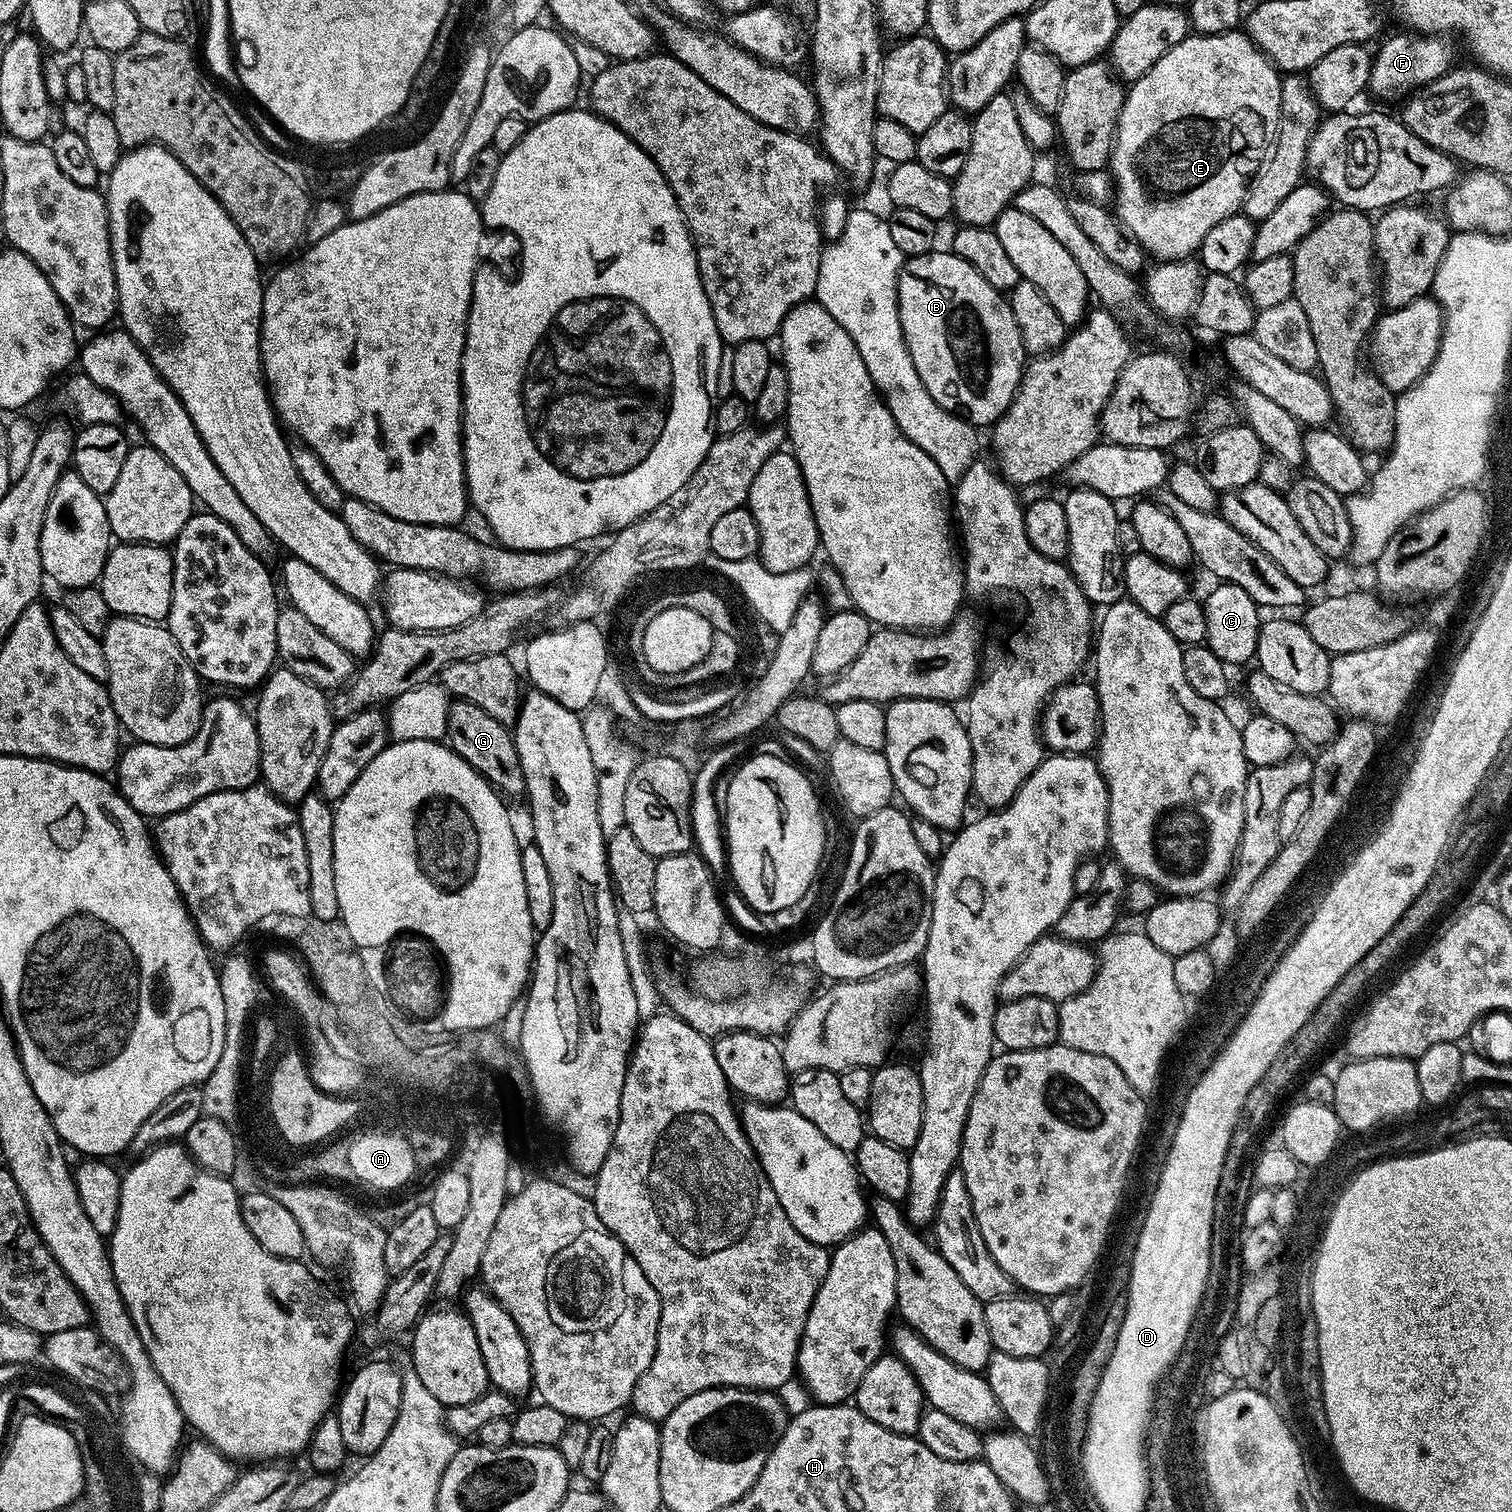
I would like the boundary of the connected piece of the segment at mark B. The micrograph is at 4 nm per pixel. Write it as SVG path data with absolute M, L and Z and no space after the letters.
M933 250L921 256L910 256L898 278L898 314L914 358L914 370L922 378L922 386L930 390L930 398L946 410L973 426L991 426L1003 418L1024 376L1026 353L1018 322L1009 297L999 292L970 262L958 258L950 250Z

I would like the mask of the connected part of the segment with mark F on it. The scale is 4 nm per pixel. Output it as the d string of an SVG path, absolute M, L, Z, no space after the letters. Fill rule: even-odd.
M1404 34L1392 36L1380 49L1375 49L1367 91L1380 100L1396 100L1411 94L1417 88L1434 82L1453 67L1452 48L1440 34ZM1404 92L1404 93L1403 93Z

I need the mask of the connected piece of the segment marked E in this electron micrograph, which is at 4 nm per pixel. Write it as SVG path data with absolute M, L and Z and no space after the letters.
M1233 30L1201 36L1190 34L1178 46L1166 50L1142 78L1131 81L1124 97L1124 105L1118 114L1116 137L1112 143L1112 156L1108 160L1108 168L1114 185L1114 211L1126 230L1138 238L1149 257L1157 256L1160 262L1171 262L1191 257L1199 253L1202 238L1206 238L1206 230L1210 226L1218 226L1222 218L1237 215L1244 207L1244 196L1248 192L1248 181L1255 176L1260 168L1260 161L1267 157L1271 147L1276 142L1276 131L1280 125L1280 82L1282 76L1275 64L1260 51L1257 44L1249 38L1247 31Z

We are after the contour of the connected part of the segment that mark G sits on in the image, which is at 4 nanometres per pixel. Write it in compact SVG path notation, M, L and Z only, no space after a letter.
M453 699L448 706L447 743L467 762L475 772L480 773L497 792L508 796L525 795L522 762L518 762L516 737L509 725L490 718L486 710L465 700Z

